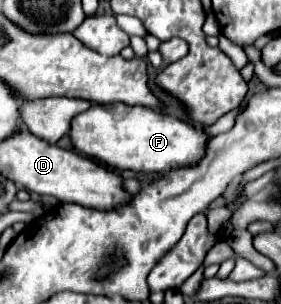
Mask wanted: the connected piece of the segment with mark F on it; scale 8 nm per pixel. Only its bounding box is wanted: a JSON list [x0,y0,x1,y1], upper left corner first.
[72,105,212,175]

